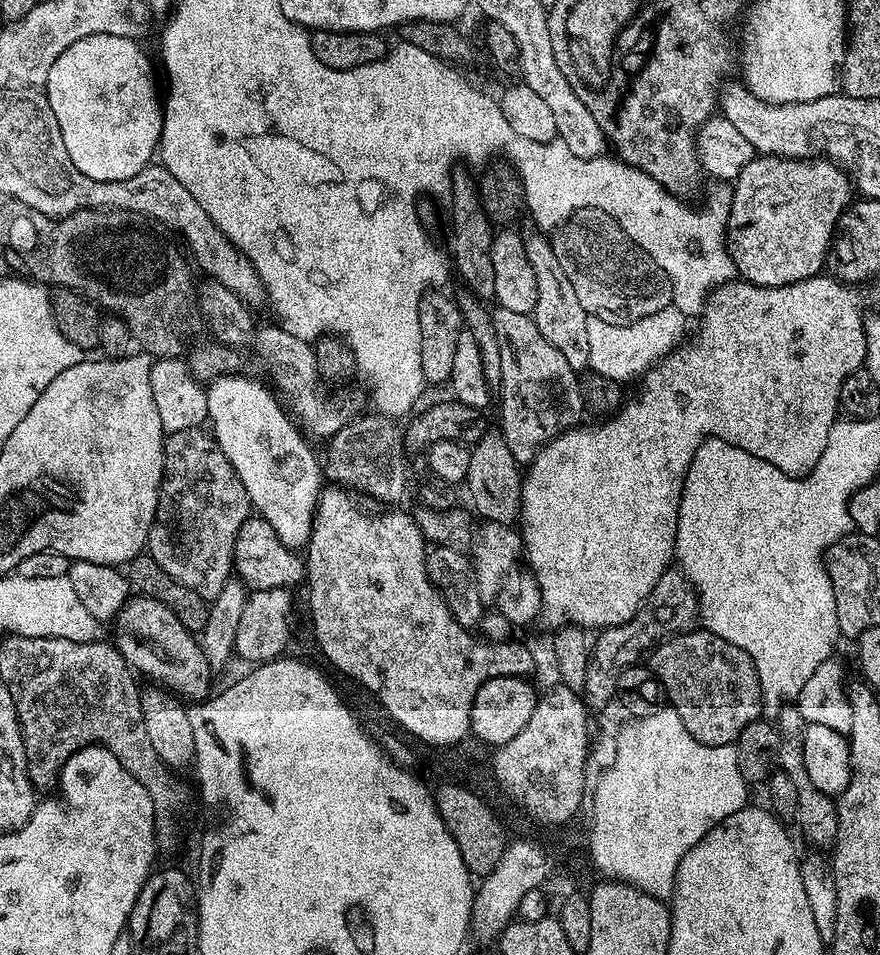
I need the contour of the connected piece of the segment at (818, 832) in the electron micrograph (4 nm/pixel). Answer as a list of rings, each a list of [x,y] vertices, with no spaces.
[[[786,704],[783,705],[777,712],[778,718],[774,720],[774,725],[777,734],[779,734],[779,748],[777,753],[777,765],[779,769],[787,774],[792,782],[794,782],[795,789],[798,790],[798,810],[796,811],[796,824],[804,831],[805,838],[812,843],[813,847],[824,848],[829,847],[837,834],[837,810],[836,803],[833,797],[830,797],[818,790],[814,786],[814,782],[810,781],[810,776],[806,771],[805,759],[803,757],[803,739],[805,737],[805,726],[807,721],[802,718],[802,714],[797,705]]]

